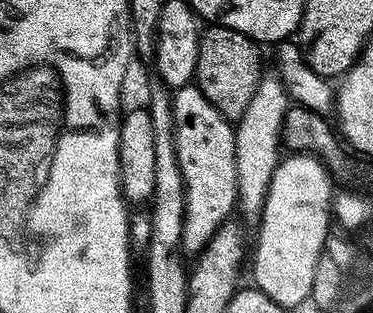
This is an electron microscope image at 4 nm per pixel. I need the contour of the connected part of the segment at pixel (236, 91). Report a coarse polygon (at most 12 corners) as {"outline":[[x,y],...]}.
{"outline":[[201,31],[194,83],[239,121],[262,75],[255,40]]}

